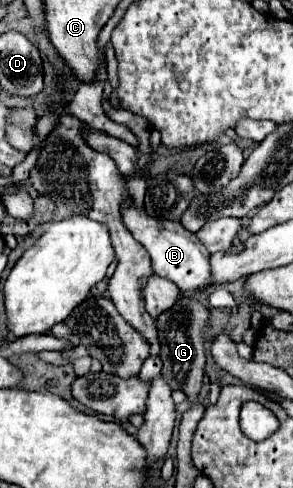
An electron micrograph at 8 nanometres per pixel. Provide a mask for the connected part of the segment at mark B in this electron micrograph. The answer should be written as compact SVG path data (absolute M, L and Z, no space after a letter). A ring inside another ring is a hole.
M130 201L130 207L122 211L122 219L126 219L126 227L130 227L134 239L138 239L138 243L142 243L144 249L150 253L156 275L174 281L180 291L194 291L210 285L210 253L196 239L194 233L186 231L180 223L166 223L164 219L146 215L144 207L136 207L134 201Z

